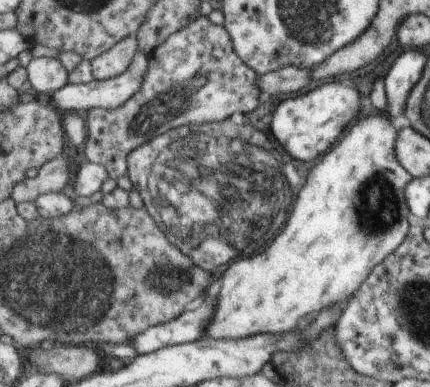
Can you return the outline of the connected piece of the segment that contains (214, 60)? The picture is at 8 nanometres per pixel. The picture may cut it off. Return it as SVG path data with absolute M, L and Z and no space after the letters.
M208 17L198 18L196 21L193 21L191 25L188 25L186 29L180 30L178 33L174 33L171 37L164 42L154 53L150 54L147 58L148 60L148 72L143 82L143 88L140 89L140 92L132 97L122 107L116 109L92 109L88 115L88 122L90 128L90 138L87 149L85 150L87 154L87 159L91 162L102 164L106 170L108 170L108 177L114 179L115 181L126 174L126 156L130 156L136 149L139 149L140 146L143 146L146 142L150 142L153 137L165 134L171 129L183 126L183 125L192 125L194 122L196 124L202 124L204 122L207 126L212 122L222 122L226 118L230 118L234 112L248 112L252 114L255 109L258 107L258 98L260 98L259 87L256 86L256 82L259 82L259 76L257 73L252 70L251 67L247 66L247 62L240 58L240 55L236 52L234 48L234 41L232 36L229 34L228 28L226 25L217 26L212 24Z

